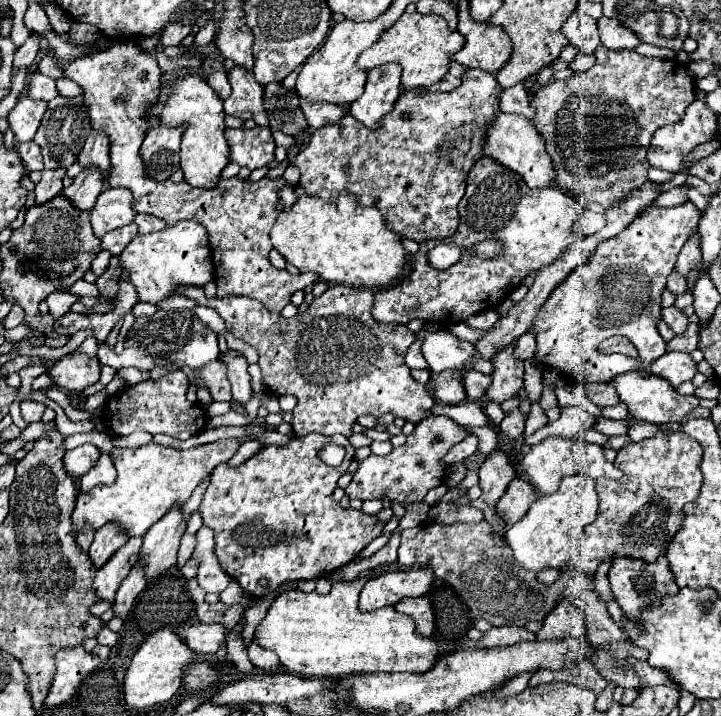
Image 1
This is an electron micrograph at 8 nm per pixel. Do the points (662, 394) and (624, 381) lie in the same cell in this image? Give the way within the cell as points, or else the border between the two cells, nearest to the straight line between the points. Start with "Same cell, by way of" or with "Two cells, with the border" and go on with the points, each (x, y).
Same cell, by way of (656, 397)

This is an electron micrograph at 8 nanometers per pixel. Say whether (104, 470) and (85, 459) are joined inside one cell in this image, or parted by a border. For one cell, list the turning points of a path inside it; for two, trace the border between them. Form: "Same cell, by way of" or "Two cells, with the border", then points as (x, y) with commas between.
Two cells, with the border (78, 480), (82, 476), (84, 476), (86, 472), (89, 472), (89, 469), (92, 469), (98, 463), (100, 456), (102, 456), (103, 454)

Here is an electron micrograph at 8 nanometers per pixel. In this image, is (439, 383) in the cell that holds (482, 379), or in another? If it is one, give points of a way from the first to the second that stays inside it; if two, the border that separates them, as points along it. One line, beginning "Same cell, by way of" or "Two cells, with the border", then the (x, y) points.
Two cells, with the border (461, 371), (459, 381), (461, 382), (461, 387), (464, 387), (467, 399)

